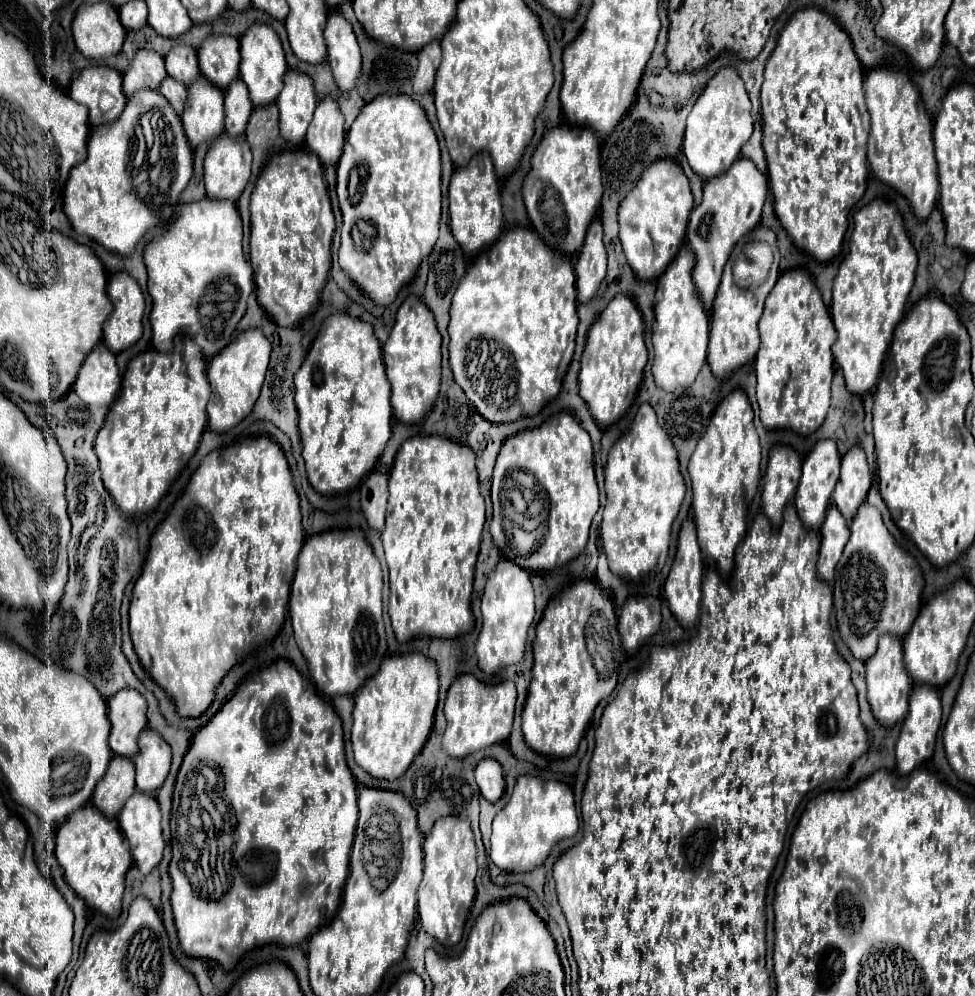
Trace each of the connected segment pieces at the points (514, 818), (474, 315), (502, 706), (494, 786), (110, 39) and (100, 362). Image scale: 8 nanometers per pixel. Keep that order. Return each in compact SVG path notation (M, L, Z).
M520 775L508 805L494 817L492 823L492 861L502 871L524 873L540 865L558 839L574 837L578 817L572 789L560 781L542 779L536 775Z
M514 227L508 233L504 233L494 245L492 251L482 251L476 261L466 269L464 279L460 281L460 287L456 289L456 295L452 297L452 307L450 307L450 369L454 373L454 381L464 389L466 397L474 403L476 411L492 421L492 423L510 423L526 413L538 413L550 399L554 399L562 387L562 377L572 361L574 355L574 339L576 339L576 327L578 327L578 315L576 315L576 291L574 291L574 271L568 259L558 259L554 253L538 239L536 233L524 229L524 227Z
M460 675L452 681L444 705L446 731L444 731L444 747L452 757L466 757L494 743L502 743L508 739L514 719L514 703L516 703L516 687L514 681L506 679L498 685L488 685L478 681L474 675Z
M484 757L478 765L476 765L476 771L474 771L474 777L476 777L476 783L480 787L480 793L486 801L494 803L502 797L504 793L504 771L502 771L502 765L492 759L492 757Z
M100 1L82 5L72 21L76 49L90 59L104 59L120 53L126 31L120 25L114 5Z
M98 343L92 349L92 353L86 357L72 389L88 405L112 405L112 401L116 399L116 395L120 391L120 371L116 367L116 355L104 343Z

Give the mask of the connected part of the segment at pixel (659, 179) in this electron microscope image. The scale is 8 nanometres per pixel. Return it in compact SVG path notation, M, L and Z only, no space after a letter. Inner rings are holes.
M658 159L640 175L640 183L620 203L620 243L628 265L638 279L658 279L668 263L676 257L686 233L690 213L694 209L694 195L682 171L670 159Z

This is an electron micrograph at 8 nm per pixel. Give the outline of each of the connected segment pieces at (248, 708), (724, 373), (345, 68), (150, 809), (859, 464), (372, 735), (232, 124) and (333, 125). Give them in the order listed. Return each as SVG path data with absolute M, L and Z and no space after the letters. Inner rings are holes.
M280 659L272 665L256 671L254 675L250 675L250 679L246 677L238 685L238 689L232 693L232 697L220 707L220 711L194 735L194 739L190 743L190 749L184 755L182 767L178 771L176 783L180 783L180 791L182 791L182 785L186 783L188 775L192 771L196 771L196 767L202 764L218 769L220 776L218 788L223 787L222 797L236 813L236 851L234 851L236 871L232 871L232 887L228 889L228 895L224 895L224 899L214 901L214 899L200 899L200 895L196 895L196 891L192 891L192 887L188 887L188 879L184 879L184 871L180 871L180 867L176 863L172 863L172 869L170 869L170 877L172 877L172 883L174 883L172 911L174 911L174 923L176 923L176 929L178 929L178 941L180 941L180 947L184 949L186 955L214 959L220 965L224 965L224 969L232 969L232 963L236 963L246 951L250 951L258 945L264 945L264 943L298 945L308 935L312 935L314 929L328 923L328 919L332 919L332 915L336 915L336 909L340 905L340 895L342 895L342 889L344 889L344 883L346 883L346 877L348 877L350 847L352 847L352 841L354 841L354 829L356 829L356 819L358 819L356 783L354 783L354 777L352 777L352 773L346 765L342 721L338 719L338 713L334 711L334 707L330 703L326 703L324 699L318 697L314 685L308 683L304 677L300 677L300 673L292 665L292 661L286 661L286 659Z
M730 263L724 267L722 281L712 305L712 323L708 342L708 365L712 367L712 373L722 379L728 377L734 369L742 367L744 363L752 361L756 357L760 337L758 337L758 321L764 309L764 301L756 299L756 293L742 291L736 287L732 273L728 271Z
M338 11L328 17L324 39L336 85L342 91L352 89L362 69L362 57L352 25Z
M136 791L128 803L124 803L124 811L118 815L118 823L128 839L130 853L134 857L134 865L148 875L162 859L164 841L162 841L162 811L154 795L144 795Z
M852 447L842 457L840 479L832 493L832 503L840 509L840 513L848 523L852 521L856 509L864 503L870 485L872 485L872 475L866 463L866 455L860 447Z
M412 651L390 655L380 671L354 695L352 749L356 763L372 777L398 779L424 747L438 703L438 667L426 655Z
M234 79L226 93L224 93L224 129L228 135L238 137L244 135L246 125L248 125L248 117L252 113L252 103L248 97L248 87L244 85L242 79Z
M330 95L322 97L308 127L306 145L324 165L334 165L342 155L344 135L344 115L340 113L338 103Z

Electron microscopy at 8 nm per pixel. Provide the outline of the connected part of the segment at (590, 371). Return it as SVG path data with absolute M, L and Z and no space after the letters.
M616 295L590 327L580 369L580 397L590 407L598 425L610 427L632 405L642 383L648 351L644 345L642 315L628 295Z

